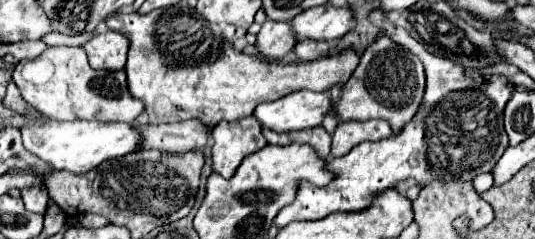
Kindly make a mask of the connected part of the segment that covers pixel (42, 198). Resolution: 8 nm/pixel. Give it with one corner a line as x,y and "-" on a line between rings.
36,187
26,189
26,191
22,191
22,201
24,201
26,209
32,211
32,213
40,213
40,215
46,213
46,207
48,207
46,191
40,191

